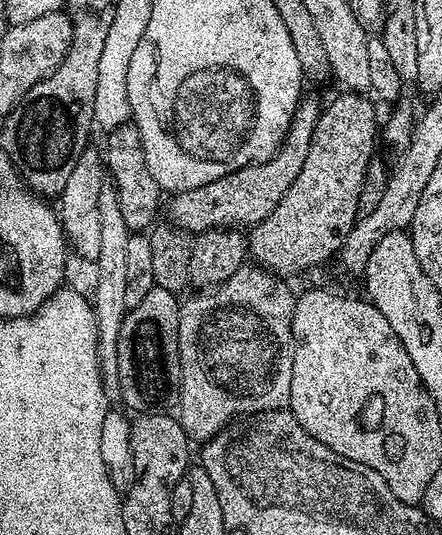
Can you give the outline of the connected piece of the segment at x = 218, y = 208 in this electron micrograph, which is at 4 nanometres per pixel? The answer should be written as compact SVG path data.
M303 104L297 110L283 145L269 161L247 165L230 175L222 175L222 179L214 179L214 183L175 194L168 205L168 213L172 216L169 217L171 224L189 235L199 235L211 229L248 231L253 225L266 219L270 211L274 211L274 207L282 203L286 191L290 191L290 183L298 179L298 171L302 171L302 163L306 163L310 139L321 112L319 104Z

